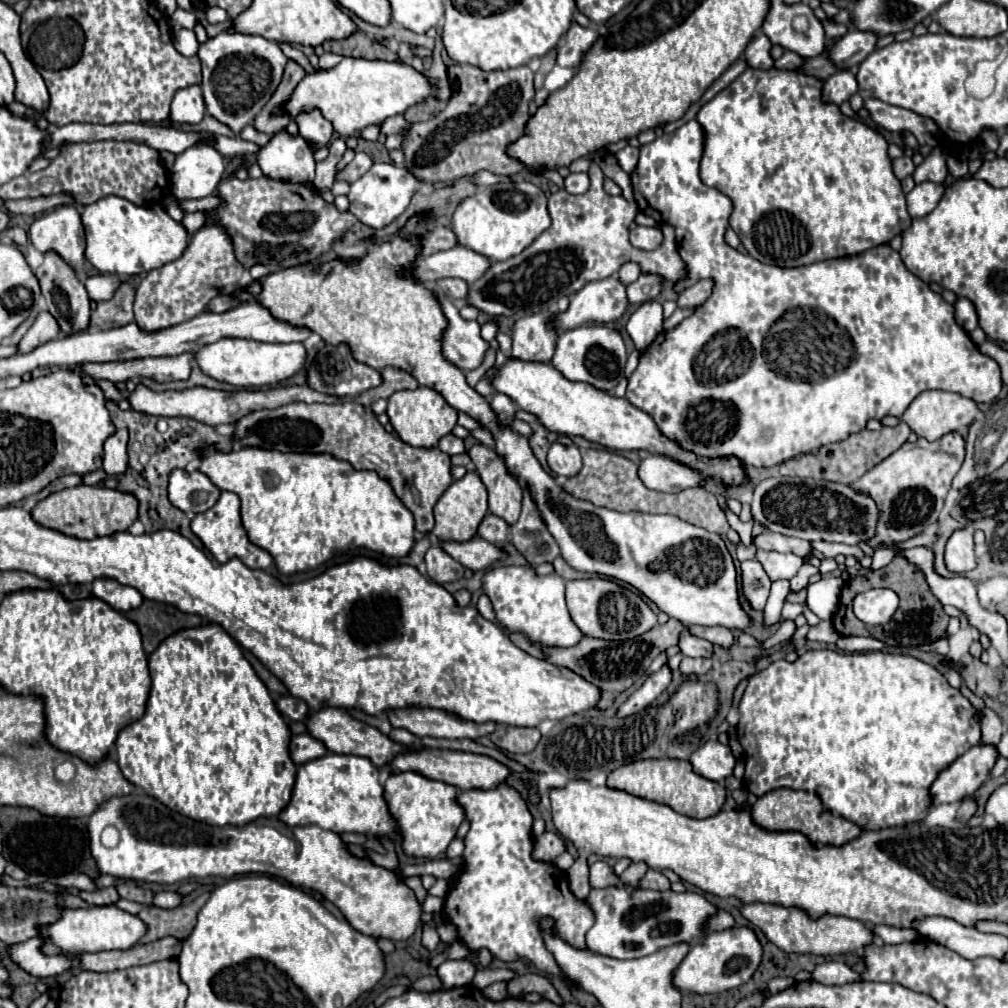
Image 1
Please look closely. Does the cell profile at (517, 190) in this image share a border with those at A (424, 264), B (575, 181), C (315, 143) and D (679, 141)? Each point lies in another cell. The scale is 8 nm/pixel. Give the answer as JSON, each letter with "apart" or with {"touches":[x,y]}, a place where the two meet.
{"A":{"touches":[477,252]},"B":"apart","C":"apart","D":"apart"}

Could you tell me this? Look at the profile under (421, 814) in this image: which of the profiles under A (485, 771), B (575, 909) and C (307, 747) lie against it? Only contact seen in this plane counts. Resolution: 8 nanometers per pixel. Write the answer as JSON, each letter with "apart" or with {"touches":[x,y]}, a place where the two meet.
{"A":{"touches":[427,777]},"B":{"touches":[461,805]},"C":"apart"}

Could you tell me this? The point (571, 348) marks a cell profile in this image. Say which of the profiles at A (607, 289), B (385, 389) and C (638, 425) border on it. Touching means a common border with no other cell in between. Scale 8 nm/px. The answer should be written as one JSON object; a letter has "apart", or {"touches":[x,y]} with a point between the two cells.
{"A":{"touches":[585,324]},"B":"apart","C":{"touches":[578,381]}}

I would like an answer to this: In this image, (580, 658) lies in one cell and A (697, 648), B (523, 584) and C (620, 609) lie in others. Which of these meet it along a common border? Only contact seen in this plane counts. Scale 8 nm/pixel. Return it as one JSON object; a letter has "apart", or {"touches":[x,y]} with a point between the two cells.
{"A":{"touches":[679,635]},"B":{"touches":[561,646]},"C":{"touches":[620,640]}}

